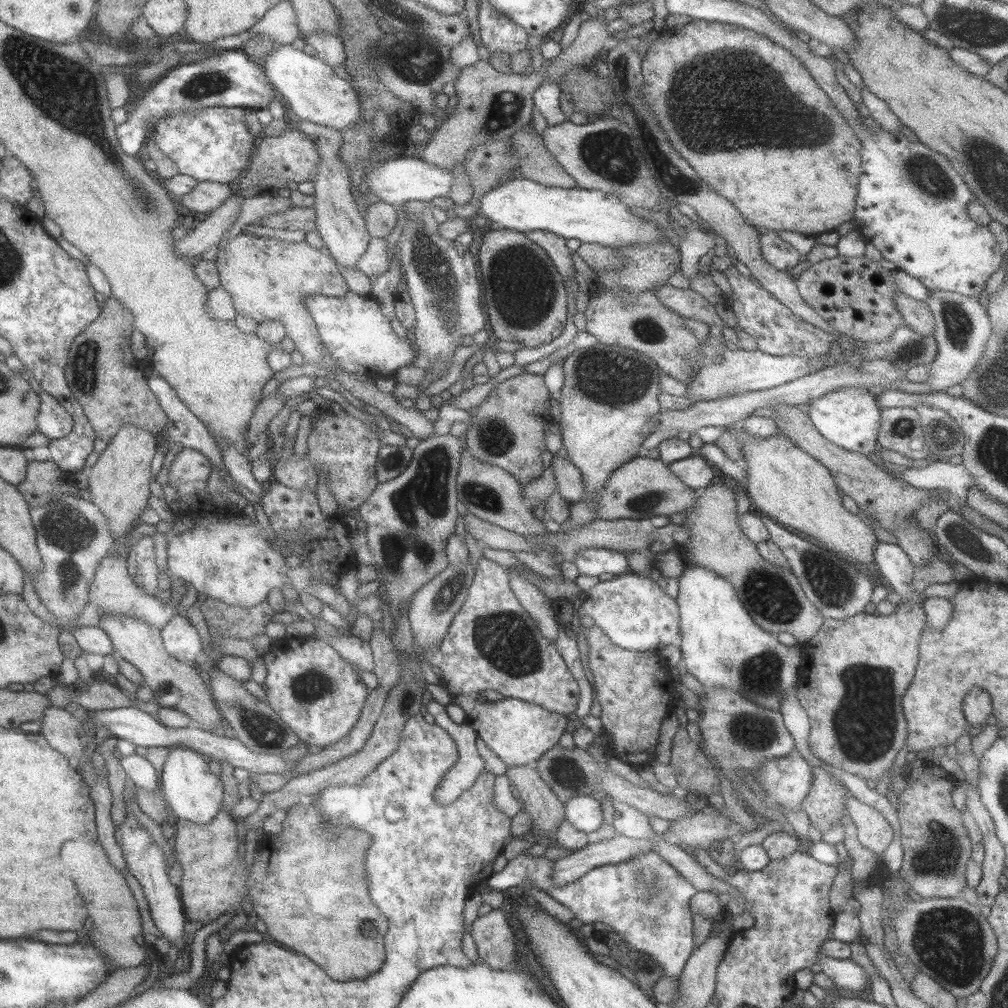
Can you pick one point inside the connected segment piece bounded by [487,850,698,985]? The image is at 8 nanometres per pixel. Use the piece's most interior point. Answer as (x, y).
(644, 899)

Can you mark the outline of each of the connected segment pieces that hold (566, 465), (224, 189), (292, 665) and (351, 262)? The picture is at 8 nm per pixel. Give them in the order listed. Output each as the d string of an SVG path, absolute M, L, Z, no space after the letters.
M560 453L554 455L552 466L558 481L557 490L562 498L571 504L583 500L585 484L582 471L575 464L572 464L572 461L564 460Z
M198 181L192 192L177 200L194 218L202 218L222 206L234 193L233 189L232 185L224 185L220 182Z
M316 635L300 639L284 636L274 639L270 650L262 658L268 670L265 681L267 702L294 730L301 742L325 748L338 743L354 728L360 718L362 708L364 708L369 689L362 682L359 674L352 670L352 667L330 644L326 644L322 638L318 638Z
M292 120L292 124L304 135L314 142L318 154L320 154L320 165L318 165L318 177L315 182L314 207L316 212L317 232L323 238L324 246L328 254L346 269L356 269L358 261L366 252L371 236L363 213L358 209L356 200L351 192L351 182L348 167L340 159L340 146L342 146L342 134L334 128L321 126L308 120Z

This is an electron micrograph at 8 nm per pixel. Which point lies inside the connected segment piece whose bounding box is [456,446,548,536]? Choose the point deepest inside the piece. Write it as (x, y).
(489, 492)

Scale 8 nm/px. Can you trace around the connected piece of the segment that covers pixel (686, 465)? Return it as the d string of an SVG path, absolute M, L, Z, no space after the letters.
M698 454L676 460L669 467L685 485L700 492L714 480L714 466Z

